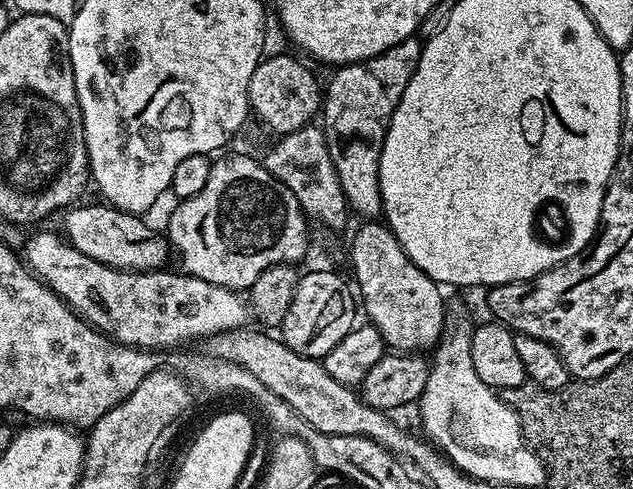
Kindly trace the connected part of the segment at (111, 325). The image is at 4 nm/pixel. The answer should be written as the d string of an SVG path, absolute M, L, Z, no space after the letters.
M37 233L26 243L23 260L28 265L29 272L51 291L55 291L55 295L62 297L77 316L112 341L131 345L134 349L158 351L157 349L173 349L177 344L185 345L188 341L204 342L217 333L240 329L246 324L247 301L240 292L212 285L198 277L191 277L184 271L134 273L131 269L112 269L99 263L99 259L91 259L91 255L83 255L83 251L70 245L68 240L58 237L53 233Z

